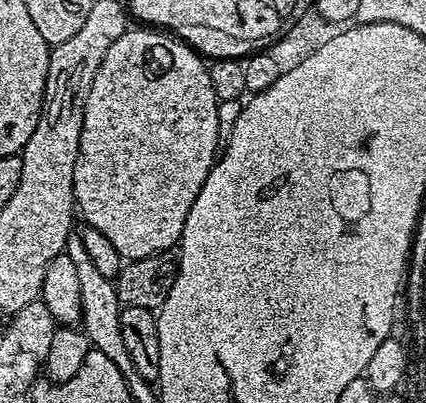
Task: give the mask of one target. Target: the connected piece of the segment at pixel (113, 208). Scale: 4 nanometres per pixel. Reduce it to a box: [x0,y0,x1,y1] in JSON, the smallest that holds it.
[74,26,221,261]

